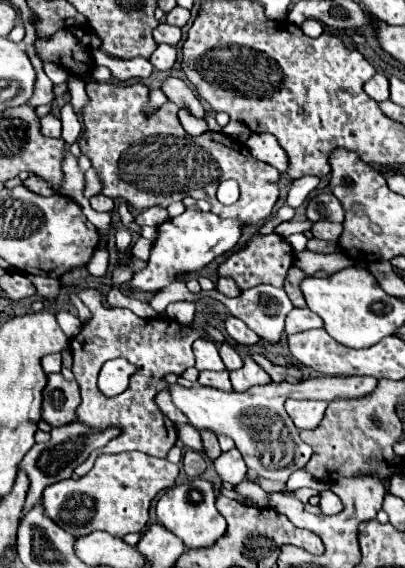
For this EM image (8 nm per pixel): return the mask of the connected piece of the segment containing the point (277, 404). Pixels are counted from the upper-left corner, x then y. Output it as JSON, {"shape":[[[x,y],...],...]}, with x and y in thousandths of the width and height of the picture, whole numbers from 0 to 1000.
{"shape":[[[790,662],[765,665],[736,676],[691,673],[691,676],[652,676],[622,680],[607,690],[553,690],[514,680],[479,676],[474,683],[449,683],[440,676],[420,680],[420,694],[430,711],[464,732],[469,746],[484,757],[523,757],[528,764],[568,768],[583,778],[583,789],[598,796],[612,827],[642,835],[662,845],[706,849],[721,831],[751,824],[760,806],[770,803],[770,789],[751,782],[736,768],[736,757],[667,757],[672,750],[706,750],[701,708],[711,701],[726,704],[800,704],[820,708],[830,701],[894,701],[928,683],[933,669],[919,662]]]}

